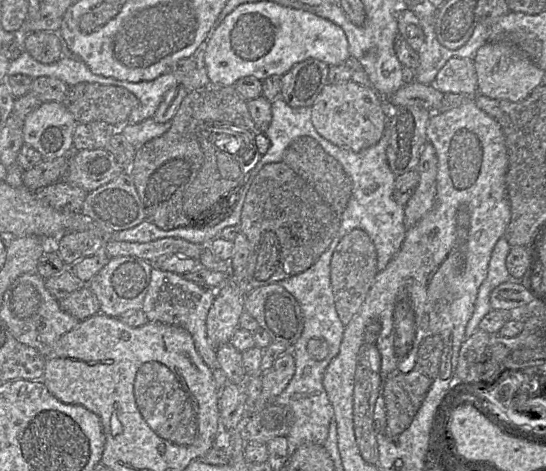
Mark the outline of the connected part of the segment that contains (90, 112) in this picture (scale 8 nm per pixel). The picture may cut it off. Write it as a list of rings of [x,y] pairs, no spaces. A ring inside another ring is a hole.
[[[81,82],[69,86],[63,104],[77,123],[99,121],[120,127],[138,106],[138,99],[123,87]]]

